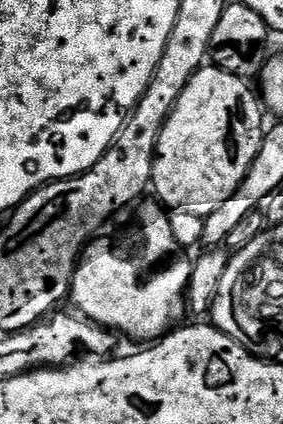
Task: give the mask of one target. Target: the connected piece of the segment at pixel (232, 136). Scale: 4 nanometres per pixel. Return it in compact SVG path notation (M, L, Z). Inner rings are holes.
M214 66L196 70L193 78L189 78L189 86L181 90L181 98L177 98L157 142L151 183L160 205L168 204L171 210L189 210L189 214L204 218L213 214L213 210L221 210L222 204L233 198L237 186L241 186L245 174L249 174L249 166L253 166L257 150L261 150L265 135L263 116L264 105L248 81Z

